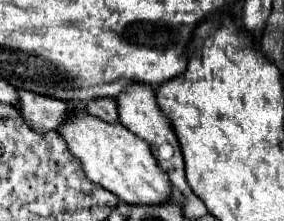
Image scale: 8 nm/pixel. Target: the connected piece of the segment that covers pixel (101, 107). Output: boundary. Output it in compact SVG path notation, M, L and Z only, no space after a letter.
M99 98L99 102L87 102L87 112L95 114L101 120L117 122L117 104L113 98Z

